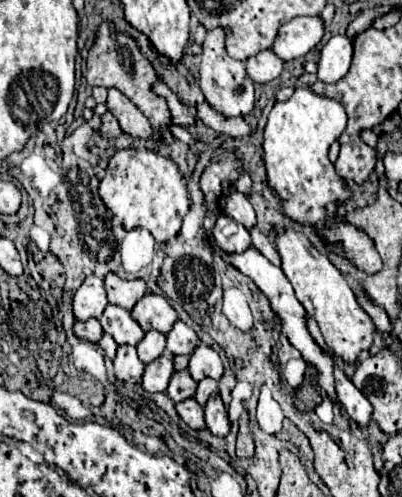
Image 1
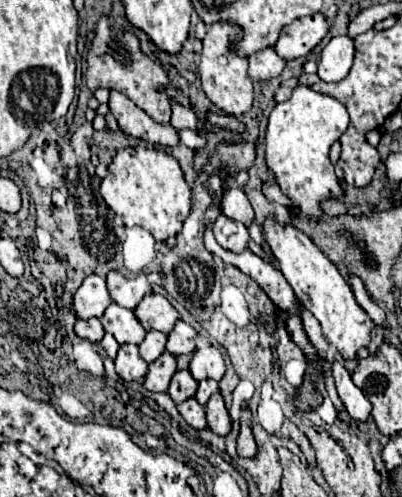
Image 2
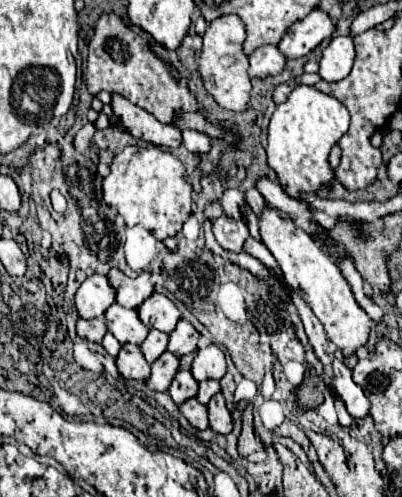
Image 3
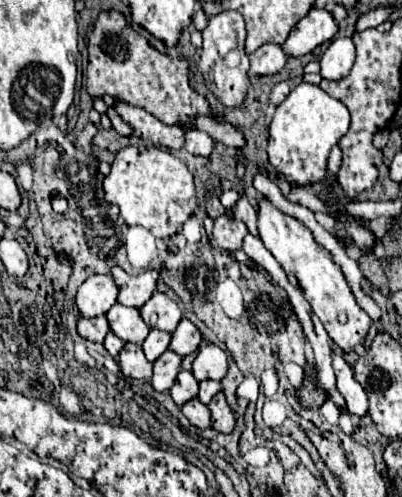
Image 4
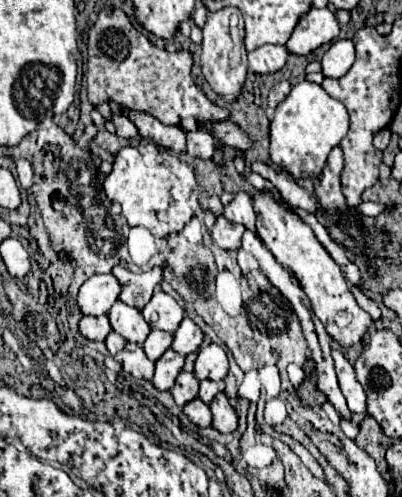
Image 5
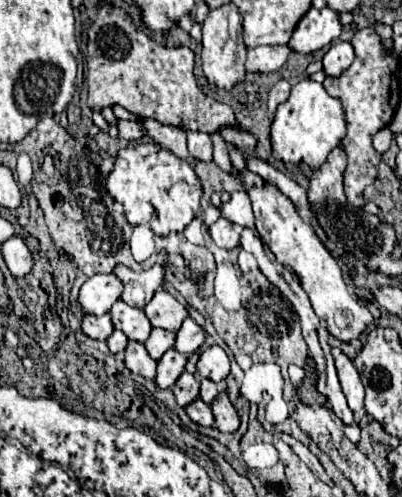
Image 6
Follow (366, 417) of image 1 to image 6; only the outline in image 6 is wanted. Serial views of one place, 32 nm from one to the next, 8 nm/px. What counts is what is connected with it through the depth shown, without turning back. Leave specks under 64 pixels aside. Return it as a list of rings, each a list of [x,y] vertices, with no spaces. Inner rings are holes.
[[[332,348],[332,356],[336,360],[336,372],[342,384],[342,392],[348,400],[348,406],[352,412],[358,412],[364,408],[364,386],[360,384],[360,376],[352,364],[352,360],[340,350]]]

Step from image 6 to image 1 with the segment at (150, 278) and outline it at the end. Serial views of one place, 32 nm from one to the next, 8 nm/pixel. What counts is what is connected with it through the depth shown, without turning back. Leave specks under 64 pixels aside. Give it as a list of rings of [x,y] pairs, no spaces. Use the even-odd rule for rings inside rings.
[[[108,274],[104,278],[104,288],[108,302],[126,310],[132,310],[134,304],[146,294],[146,282],[144,280],[122,280],[116,274]]]

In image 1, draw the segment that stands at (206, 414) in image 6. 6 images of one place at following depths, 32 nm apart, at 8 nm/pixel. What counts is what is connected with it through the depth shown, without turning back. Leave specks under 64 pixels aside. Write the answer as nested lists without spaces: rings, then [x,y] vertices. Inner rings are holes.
[[[188,398],[176,404],[176,412],[180,414],[180,418],[194,430],[202,430],[206,428],[204,424],[204,408],[200,404],[196,404],[196,400]]]

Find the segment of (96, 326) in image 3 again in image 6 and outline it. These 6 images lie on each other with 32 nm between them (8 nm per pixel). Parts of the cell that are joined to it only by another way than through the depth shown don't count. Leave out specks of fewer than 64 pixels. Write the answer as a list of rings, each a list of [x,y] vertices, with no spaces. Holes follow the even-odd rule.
[[[88,314],[82,318],[82,332],[94,340],[106,340],[114,332],[112,320],[108,314],[102,314],[102,316],[90,316]]]

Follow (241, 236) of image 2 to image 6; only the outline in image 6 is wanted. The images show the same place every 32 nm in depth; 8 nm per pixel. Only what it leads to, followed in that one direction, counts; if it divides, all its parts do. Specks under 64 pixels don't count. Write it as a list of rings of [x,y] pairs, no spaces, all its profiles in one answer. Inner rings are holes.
[[[218,218],[212,226],[210,226],[210,236],[212,236],[212,240],[216,242],[216,246],[220,246],[220,248],[226,248],[226,250],[230,250],[230,248],[236,248],[238,244],[240,244],[240,234],[242,234],[242,226],[238,226],[238,224],[234,224],[234,222],[230,222],[230,220],[226,220],[226,218]]]

